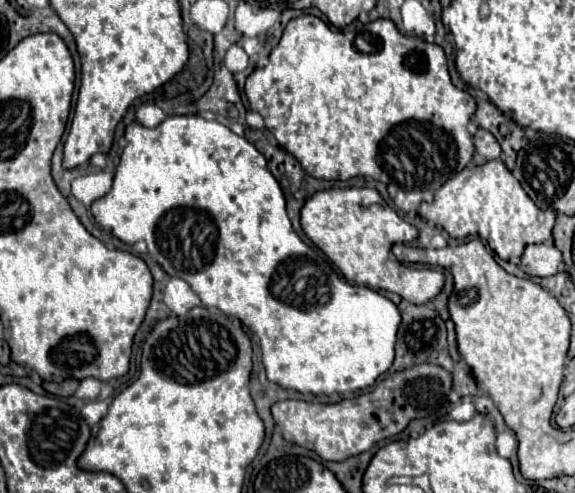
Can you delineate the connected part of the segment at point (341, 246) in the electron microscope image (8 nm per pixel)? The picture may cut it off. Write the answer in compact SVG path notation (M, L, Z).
M339 188L313 194L301 210L301 226L307 238L321 248L343 272L345 280L357 286L389 290L411 304L431 302L445 284L445 276L431 268L407 268L391 252L393 244L417 238L417 228L407 224L379 196L375 188Z

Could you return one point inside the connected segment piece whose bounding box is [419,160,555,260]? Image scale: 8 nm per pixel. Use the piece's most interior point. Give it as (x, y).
(487, 200)

